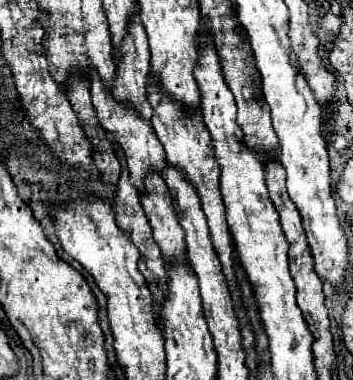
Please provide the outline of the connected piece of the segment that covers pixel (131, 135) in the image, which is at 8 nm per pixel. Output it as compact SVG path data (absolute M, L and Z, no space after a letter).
M91 72L91 96L93 96L93 106L99 118L99 124L107 130L109 138L119 144L125 152L127 158L127 166L129 166L129 174L131 174L131 184L139 190L139 194L143 194L145 190L145 178L151 174L165 174L167 172L167 160L165 160L165 150L159 142L159 138L153 132L153 126L149 122L143 122L135 110L129 110L127 106L119 106L119 102L115 102L115 98L103 90L103 84L99 82L97 74Z

